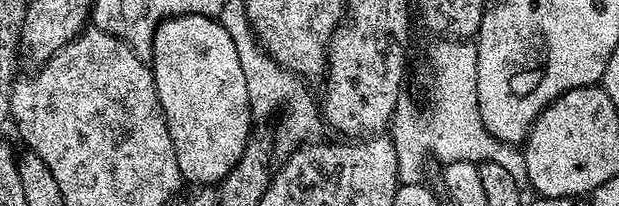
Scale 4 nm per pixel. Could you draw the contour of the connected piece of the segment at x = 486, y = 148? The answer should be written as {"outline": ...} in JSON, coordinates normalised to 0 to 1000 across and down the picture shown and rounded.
{"outline":[[[712,189],[693,257],[700,311],[700,534],[687,592],[674,587],[674,529],[659,500],[641,515],[632,592],[632,660],[641,757],[641,874],[646,893],[682,888],[680,796],[691,762],[712,782],[714,806],[729,791],[767,791],[779,782],[806,791],[832,864],[842,922],[856,913],[848,825],[848,752],[840,718],[813,694],[780,617],[780,558],[774,558],[774,345],[771,228],[763,194],[733,199]]]}

